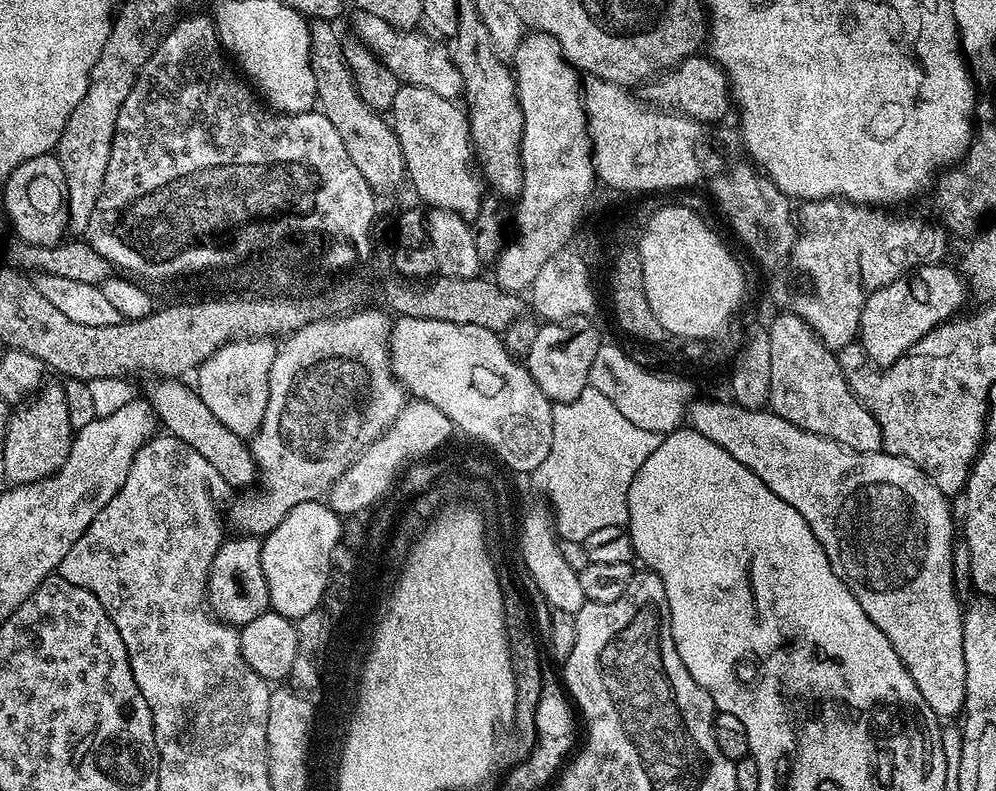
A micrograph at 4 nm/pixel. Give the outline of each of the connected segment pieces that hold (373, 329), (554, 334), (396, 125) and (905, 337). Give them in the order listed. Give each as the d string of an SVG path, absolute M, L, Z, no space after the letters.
M378 306L363 308L310 322L277 347L274 366L270 366L270 398L266 402L266 414L259 432L250 440L252 456L256 459L262 484L264 480L264 489L241 495L244 497L233 506L230 524L236 527L237 533L266 537L290 510L294 510L294 506L320 500L404 409L406 389L393 374L392 355L388 353L393 317Z
M575 316L541 323L538 338L534 338L534 346L530 346L526 357L528 373L530 378L534 378L538 390L542 390L542 394L546 394L546 398L553 404L572 402L574 398L578 398L578 394L582 394L584 388L589 387L590 366L594 366L594 354L602 343L599 330L590 321L588 316Z
M406 84L394 94L390 123L398 138L398 146L402 146L404 171L410 188L412 184L428 208L454 210L454 214L471 218L480 209L482 180L474 167L468 118L465 109L458 105L434 94L434 90Z
M944 262L925 264L923 268L902 275L894 282L879 288L874 294L870 294L862 310L858 343L864 347L864 352L873 365L887 366L894 363L903 352L910 350L910 346L914 346L923 336L930 334L930 330L934 330L946 320L953 319L963 309L960 307L964 304L964 296L966 297L965 277L961 276L955 267L947 268L946 265Z

